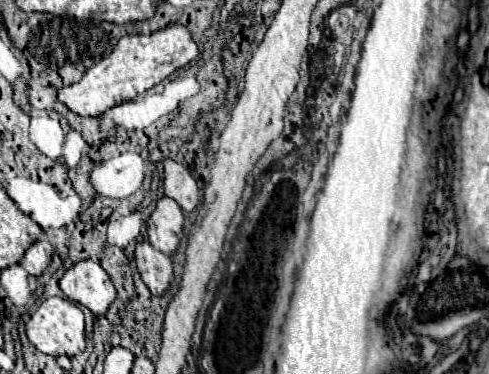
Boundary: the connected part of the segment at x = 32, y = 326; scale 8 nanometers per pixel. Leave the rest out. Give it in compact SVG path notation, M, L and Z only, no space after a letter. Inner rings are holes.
M49 297L41 303L41 307L33 313L33 317L25 325L29 341L47 355L67 355L67 357L77 357L85 351L85 321L83 321L83 311L71 303L69 299L61 297Z

